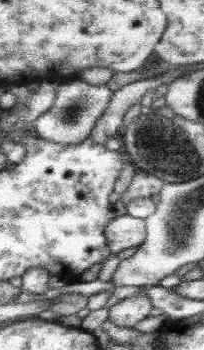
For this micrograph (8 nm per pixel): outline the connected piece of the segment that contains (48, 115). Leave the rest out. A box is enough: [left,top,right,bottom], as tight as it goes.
[28,79,112,145]

